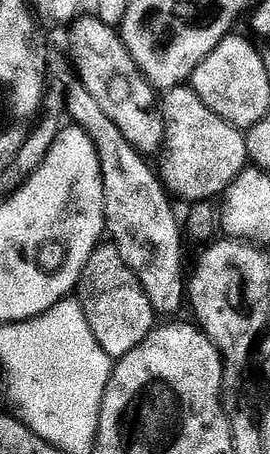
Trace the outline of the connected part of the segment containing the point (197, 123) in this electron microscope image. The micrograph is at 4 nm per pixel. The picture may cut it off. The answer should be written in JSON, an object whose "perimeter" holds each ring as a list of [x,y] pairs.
{"perimeter":[[[191,85],[167,91],[159,103],[158,114],[164,122],[158,178],[164,181],[169,190],[165,191],[173,199],[185,198],[188,204],[215,199],[223,195],[228,185],[249,165],[247,137],[225,118],[210,112]]]}

